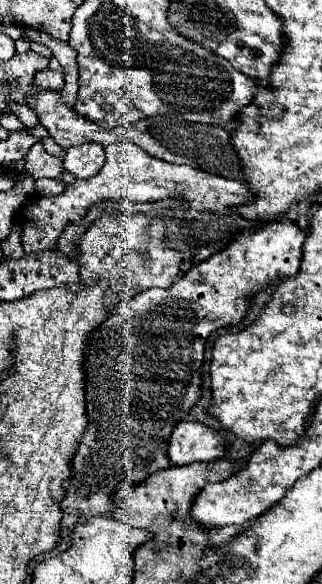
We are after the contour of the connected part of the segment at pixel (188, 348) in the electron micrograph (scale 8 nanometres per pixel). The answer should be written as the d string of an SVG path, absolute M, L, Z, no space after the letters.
M269 222L261 228L251 228L237 234L237 239L231 240L231 246L225 248L223 252L213 254L209 260L191 266L191 270L173 286L169 288L149 288L145 292L141 292L135 300L131 302L123 302L119 306L107 308L109 316L89 334L87 340L87 348L85 348L85 362L83 362L83 370L85 370L85 402L87 402L87 428L79 440L77 452L71 458L71 478L69 484L65 484L65 498L61 502L61 510L65 514L73 514L73 516L103 516L115 510L113 506L113 496L119 488L123 486L137 486L139 482L145 482L151 474L155 474L157 470L165 470L167 466L171 466L171 460L167 456L167 442L171 438L173 428L189 414L189 410L199 402L201 398L201 366L203 366L203 350L205 350L205 342L207 338L219 330L219 328L227 328L227 326L237 326L243 322L243 318L249 314L249 308L253 304L255 294L267 290L269 284L275 284L283 278L291 278L297 274L299 266L301 266L301 256L303 256L303 242L305 242L305 232L299 230L293 222Z

